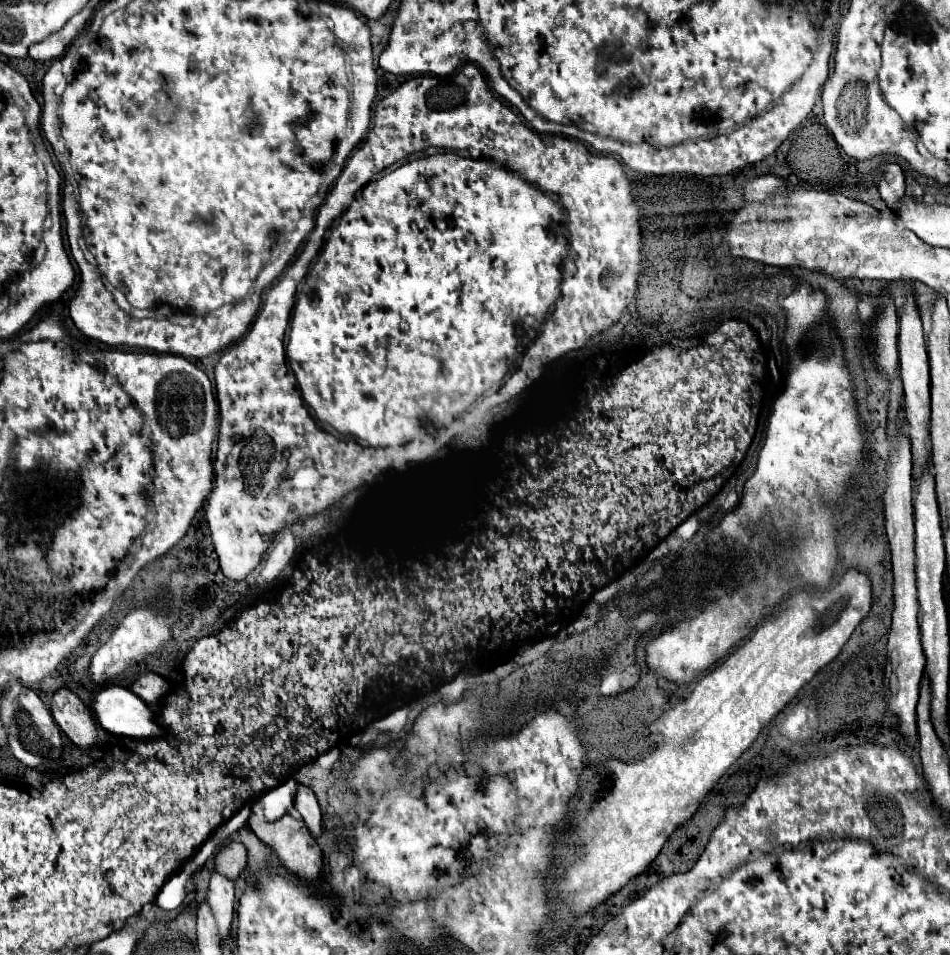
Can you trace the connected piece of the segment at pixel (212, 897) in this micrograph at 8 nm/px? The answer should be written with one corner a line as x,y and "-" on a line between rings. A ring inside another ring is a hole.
215,871
211,875
211,881
209,881
207,901
209,901
211,909
213,909
213,915
215,915
221,937
227,937
231,921
233,921
233,901
235,901
235,897
233,897
233,881

